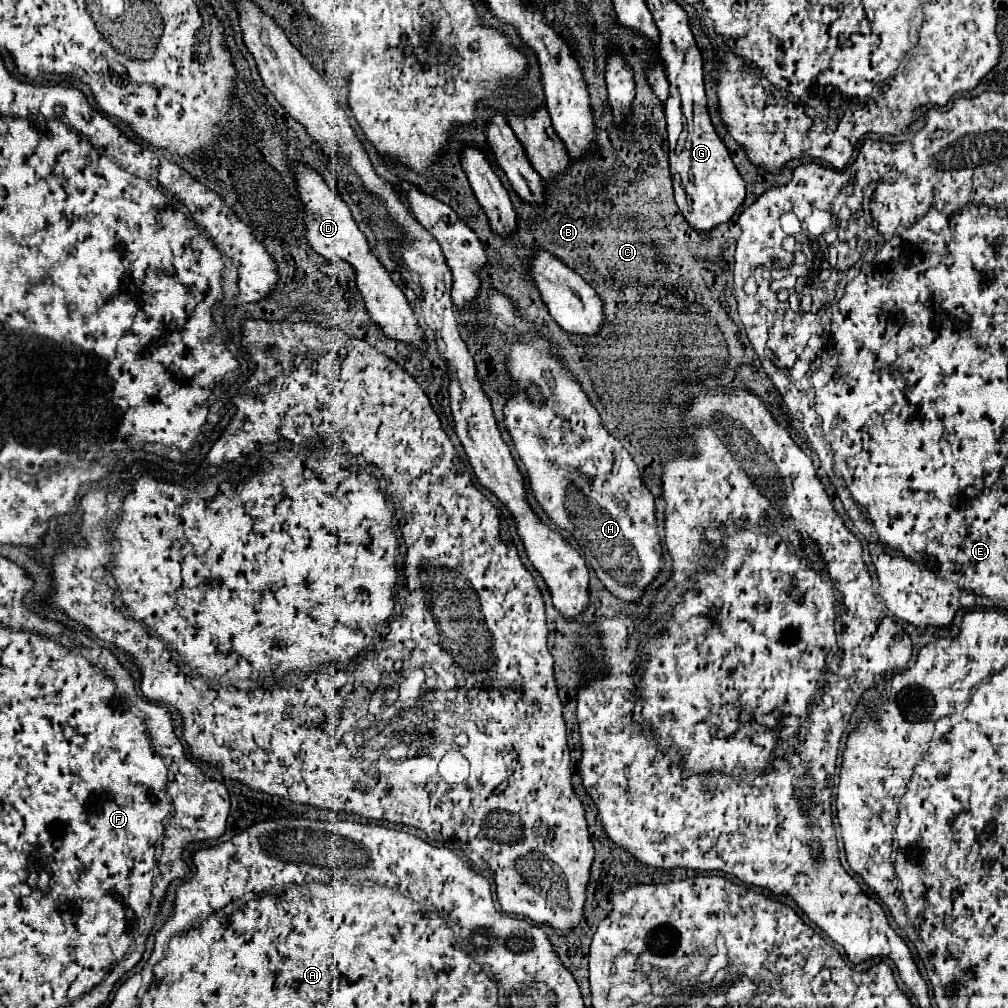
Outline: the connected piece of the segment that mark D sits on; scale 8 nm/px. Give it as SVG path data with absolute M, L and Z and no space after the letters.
M300 164L300 166L294 166L294 172L296 172L296 188L300 192L302 202L306 204L306 238L308 238L310 246L328 260L338 256L338 258L348 260L354 266L356 284L358 284L358 290L360 290L360 294L364 298L368 314L370 314L372 322L376 322L384 330L386 336L408 342L408 344L412 344L416 348L422 348L424 334L416 324L414 312L408 306L406 296L390 280L390 274L378 262L378 258L370 252L366 236L358 230L354 218L350 216L348 206L342 202L340 196L332 196L332 192L324 184L322 176L316 174L312 168L306 168L306 166Z

